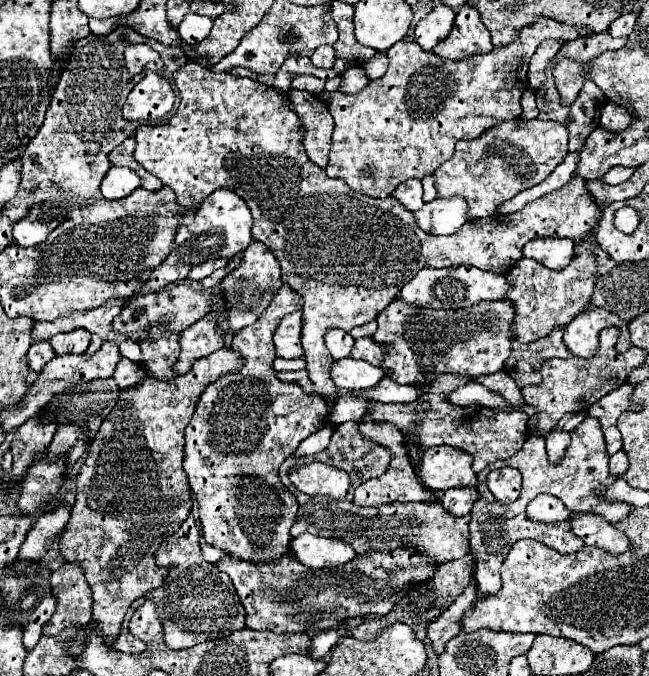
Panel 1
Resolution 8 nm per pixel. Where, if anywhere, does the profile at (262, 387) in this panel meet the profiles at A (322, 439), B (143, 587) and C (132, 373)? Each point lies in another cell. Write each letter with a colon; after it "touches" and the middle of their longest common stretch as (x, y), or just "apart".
A: touches (308, 436)
B: touches (194, 412)
C: apart

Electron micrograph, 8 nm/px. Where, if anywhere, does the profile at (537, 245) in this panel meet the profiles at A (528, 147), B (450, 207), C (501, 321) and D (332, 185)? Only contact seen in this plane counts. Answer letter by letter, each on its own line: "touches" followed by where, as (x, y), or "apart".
A: apart
B: apart
C: apart
D: touches (543, 237)

